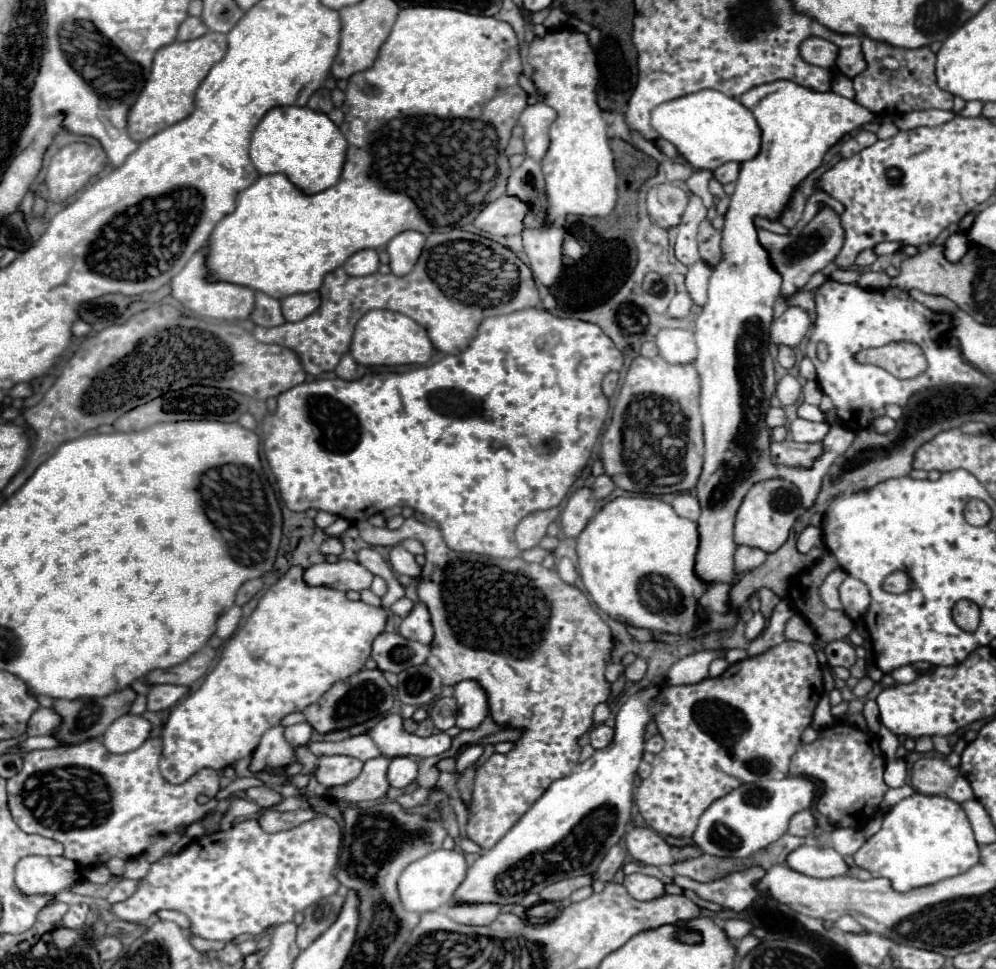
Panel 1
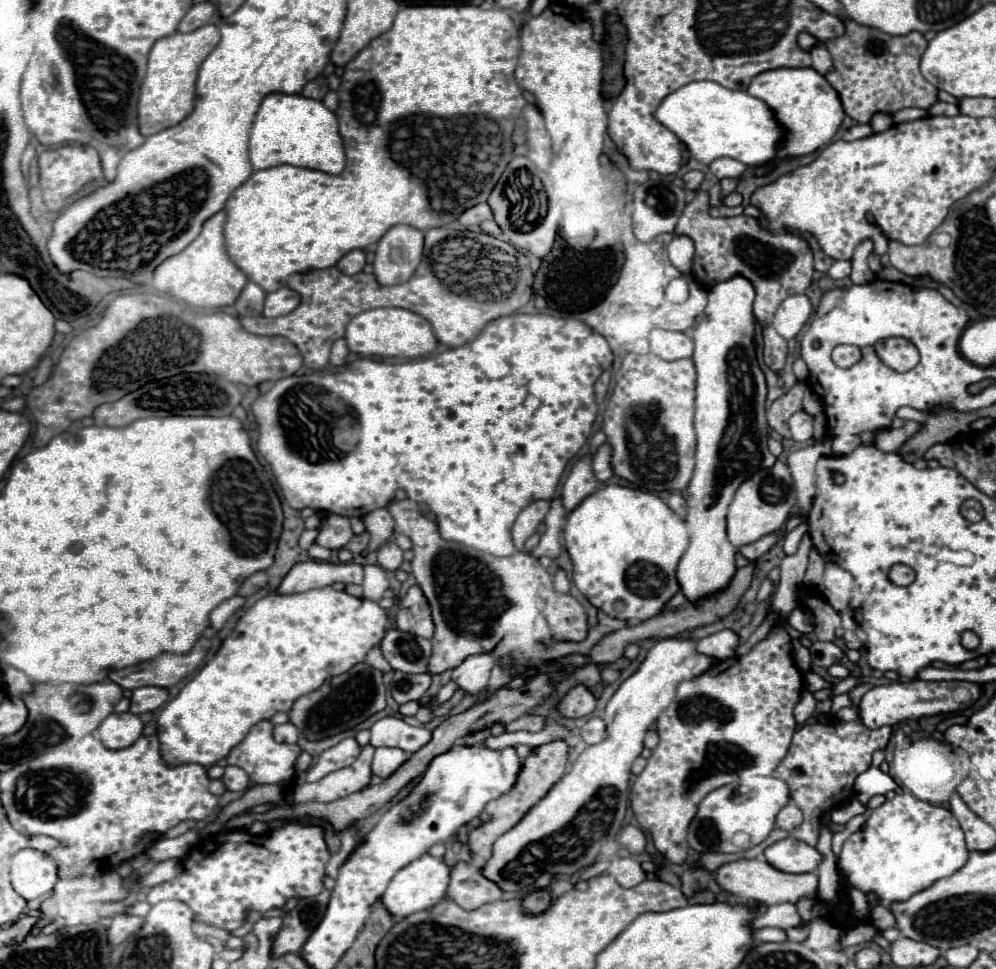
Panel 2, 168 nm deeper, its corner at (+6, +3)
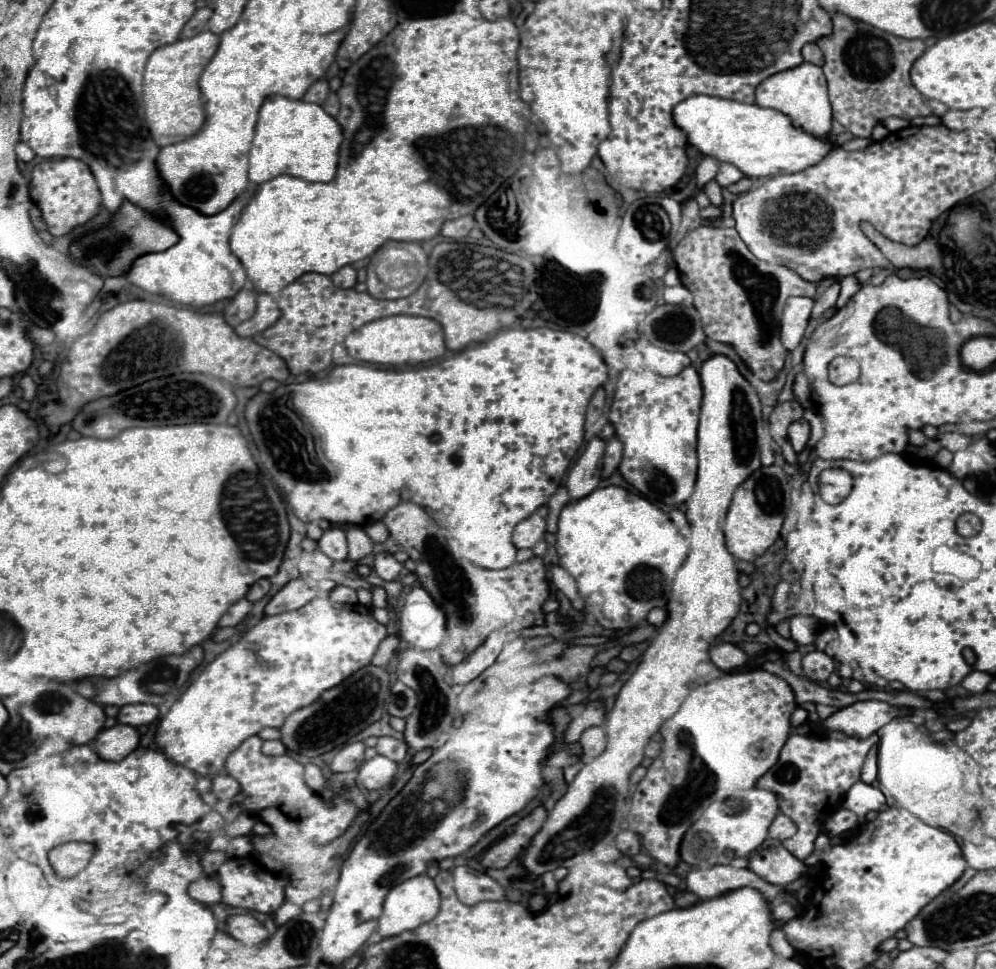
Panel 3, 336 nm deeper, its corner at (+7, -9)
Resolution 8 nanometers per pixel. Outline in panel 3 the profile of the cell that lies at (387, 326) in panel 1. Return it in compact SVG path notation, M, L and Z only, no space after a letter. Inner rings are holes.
M407 314L379 318L379 320L373 320L373 322L361 326L359 330L351 332L345 338L345 346L355 360L383 364L383 366L423 364L423 362L441 358L445 354L445 340L443 340L441 324L435 322L433 318L407 316Z

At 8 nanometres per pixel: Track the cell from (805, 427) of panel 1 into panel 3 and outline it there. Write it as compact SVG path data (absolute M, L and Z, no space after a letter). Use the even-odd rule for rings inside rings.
M797 420L789 426L789 440L795 448L795 452L801 452L809 440L809 434L811 434L811 428L809 428L809 422L807 420Z

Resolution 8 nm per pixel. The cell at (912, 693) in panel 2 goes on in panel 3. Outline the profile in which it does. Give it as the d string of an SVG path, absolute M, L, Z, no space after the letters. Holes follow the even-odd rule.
M877 700L855 702L823 718L821 726L825 730L839 730L853 738L869 738L883 724L897 718L899 714L901 714L901 708L895 708L887 702L877 702Z

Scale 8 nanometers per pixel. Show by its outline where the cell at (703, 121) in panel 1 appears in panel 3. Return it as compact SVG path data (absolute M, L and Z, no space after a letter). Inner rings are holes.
M691 96L675 106L673 118L701 154L713 156L719 162L735 164L751 178L801 172L821 162L833 148L839 148L829 138L817 138L807 130L793 126L793 122L779 110L717 96Z

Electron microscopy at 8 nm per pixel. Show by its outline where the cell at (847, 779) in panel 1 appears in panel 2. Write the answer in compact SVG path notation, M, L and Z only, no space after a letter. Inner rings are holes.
M836 722L836 724L804 724L796 730L790 750L780 766L774 770L776 778L782 778L790 786L790 796L804 812L804 822L790 836L802 842L814 842L814 820L822 812L846 802L854 796L854 778L866 772L872 764L872 752L876 742L872 730L860 722Z

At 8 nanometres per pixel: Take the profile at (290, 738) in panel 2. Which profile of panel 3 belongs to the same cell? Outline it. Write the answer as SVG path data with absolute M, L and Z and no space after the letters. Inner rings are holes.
M267 740L267 742L263 742L261 752L263 752L265 756L281 756L281 754L287 752L287 748L283 746L281 740Z

